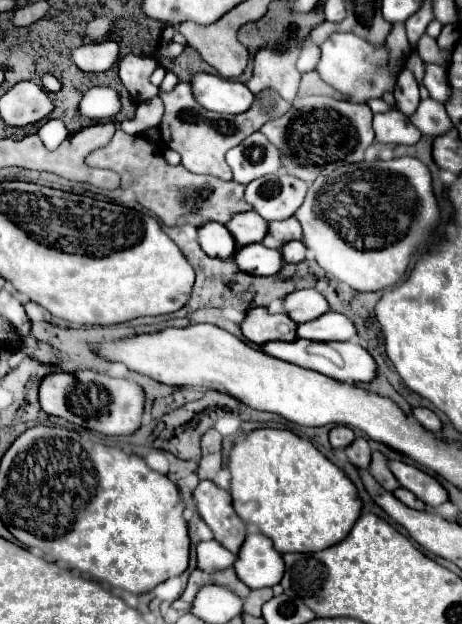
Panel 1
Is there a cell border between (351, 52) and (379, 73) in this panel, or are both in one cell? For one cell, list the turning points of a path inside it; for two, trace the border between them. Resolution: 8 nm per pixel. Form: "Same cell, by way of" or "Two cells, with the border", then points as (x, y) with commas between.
Same cell, by way of (370, 68)

